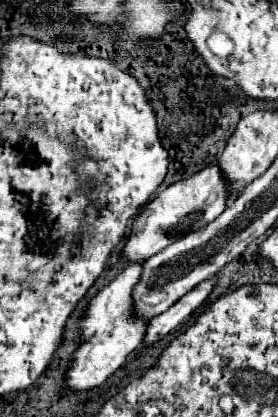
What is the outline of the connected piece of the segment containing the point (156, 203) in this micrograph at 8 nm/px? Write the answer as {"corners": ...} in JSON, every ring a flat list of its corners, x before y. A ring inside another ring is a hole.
{"corners":[[216,163,204,167,202,171,194,173,188,179,172,183,170,187,160,191,156,199,144,205,140,217,134,219,132,235,128,237,128,243,122,249,122,255,128,261,150,259,154,253,162,251,166,245,174,243,186,233,200,229,202,225,216,219,226,209,228,197,230,197,230,187,226,185,226,177,222,175,222,169]]}

